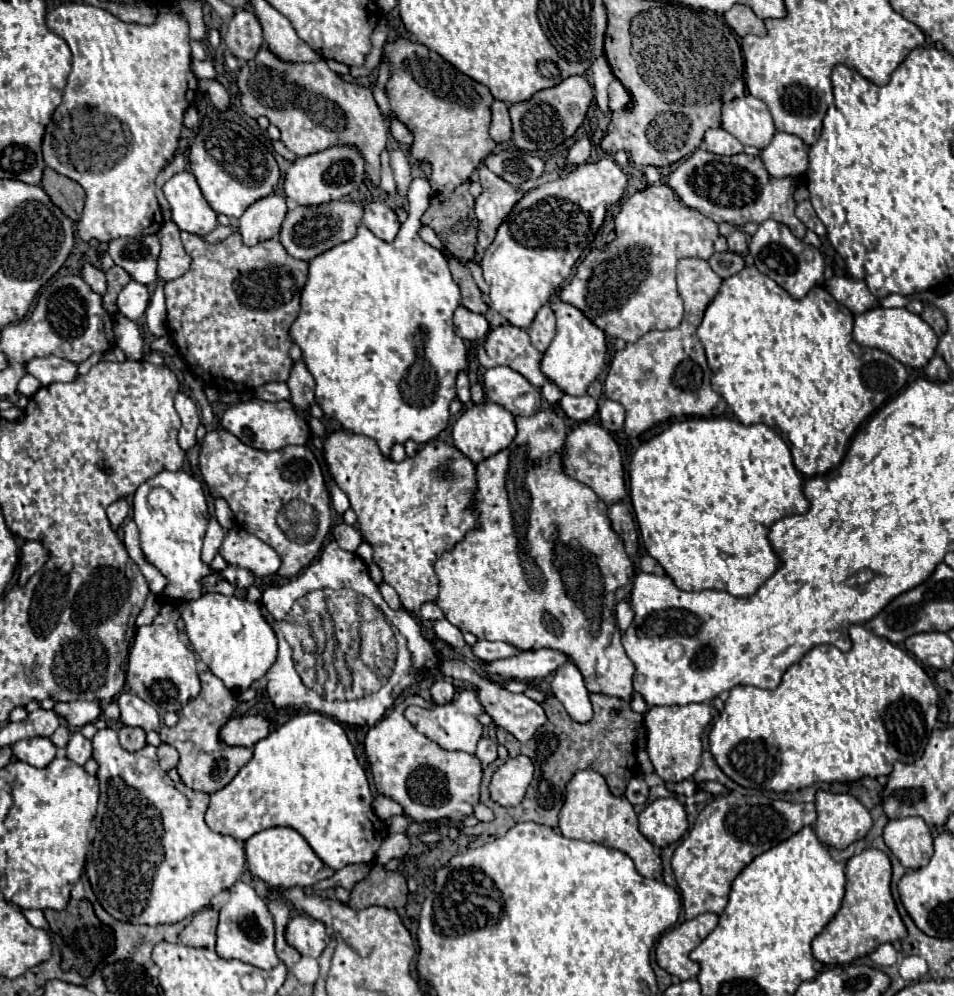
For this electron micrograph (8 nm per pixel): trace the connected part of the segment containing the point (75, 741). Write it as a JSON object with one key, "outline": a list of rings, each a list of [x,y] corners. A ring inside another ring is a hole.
{"outline":[[[75,730],[69,744],[67,744],[67,758],[75,764],[83,766],[91,758],[91,740],[87,740],[81,730]]]}

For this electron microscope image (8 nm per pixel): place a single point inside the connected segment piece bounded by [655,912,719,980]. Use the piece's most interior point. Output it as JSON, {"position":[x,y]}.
{"position":[673,948]}

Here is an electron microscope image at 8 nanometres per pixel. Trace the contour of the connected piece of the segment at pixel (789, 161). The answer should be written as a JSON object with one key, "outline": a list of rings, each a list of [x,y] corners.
{"outline":[[[777,132],[773,142],[761,150],[761,160],[773,178],[797,178],[807,170],[807,146],[795,134]]]}

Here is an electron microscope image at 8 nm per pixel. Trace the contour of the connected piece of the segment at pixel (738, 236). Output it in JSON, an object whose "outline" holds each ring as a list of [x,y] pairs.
{"outline":[[[735,230],[729,238],[727,238],[727,242],[729,242],[729,250],[731,252],[737,252],[737,254],[747,254],[747,244],[749,244],[749,236],[743,232],[743,230]]]}

